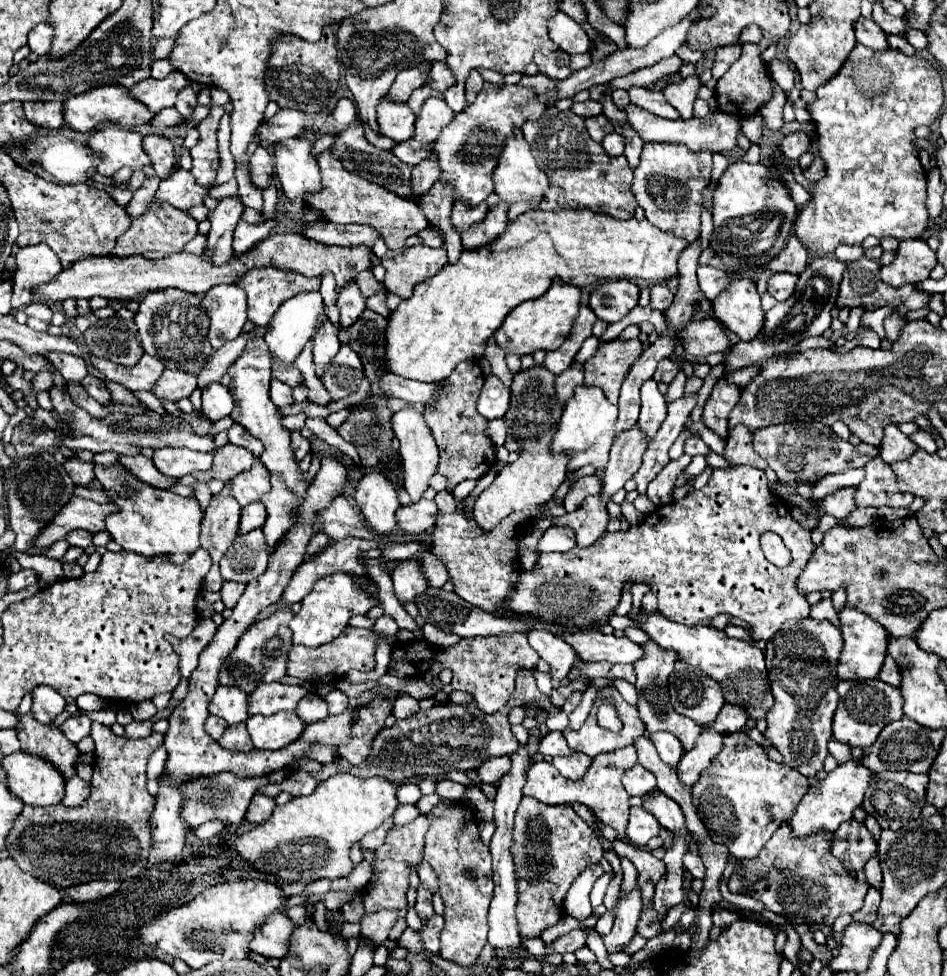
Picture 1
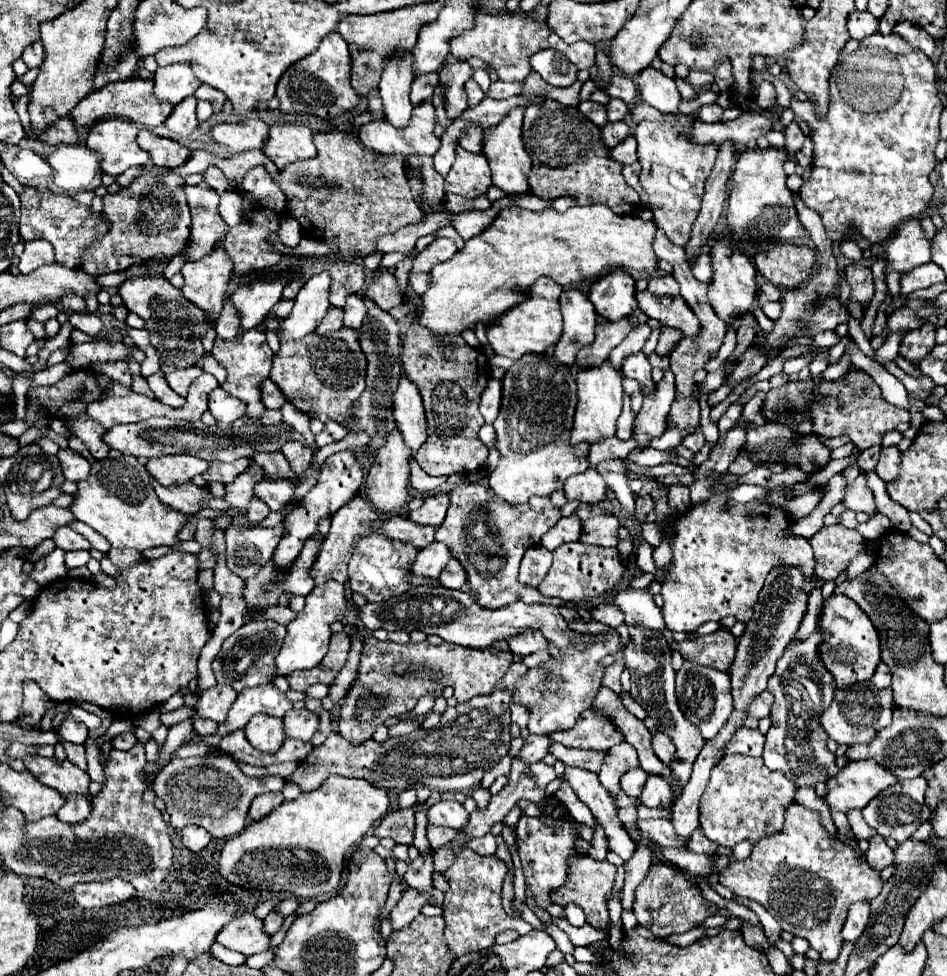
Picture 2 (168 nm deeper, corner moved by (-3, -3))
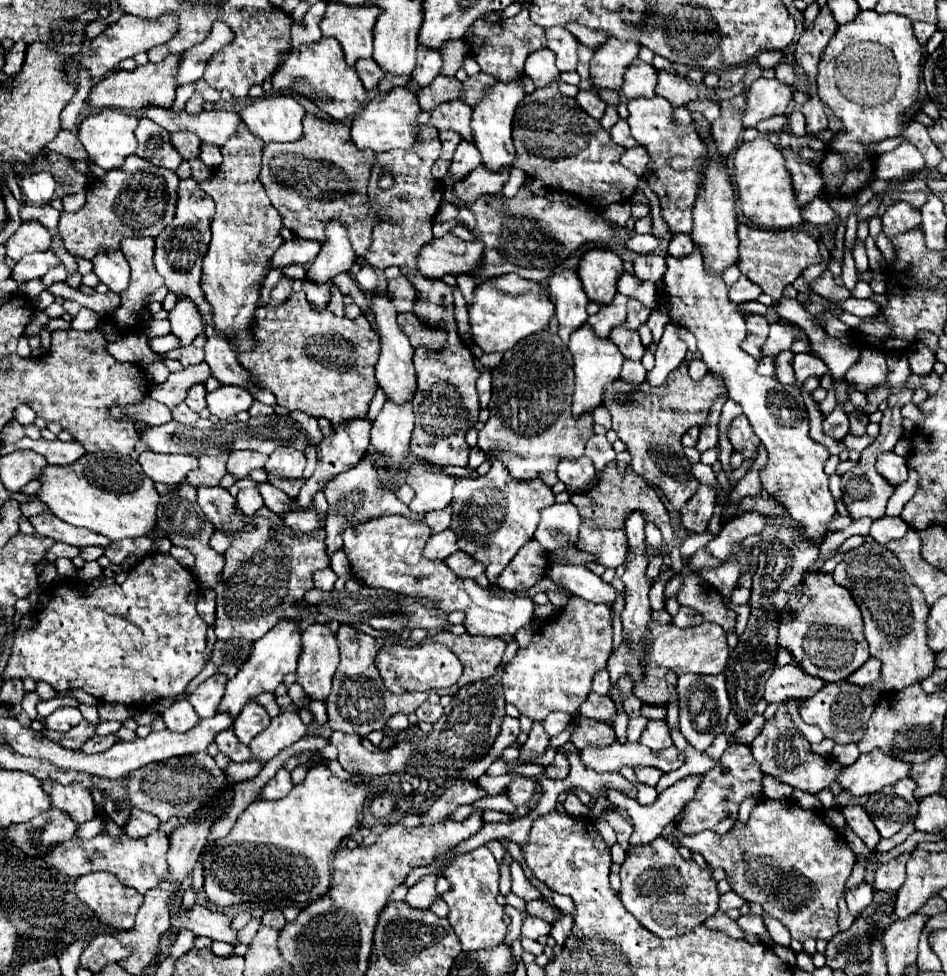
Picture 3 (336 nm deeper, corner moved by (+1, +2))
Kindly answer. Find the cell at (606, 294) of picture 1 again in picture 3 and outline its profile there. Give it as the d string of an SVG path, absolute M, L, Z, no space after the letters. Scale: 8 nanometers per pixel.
M589 250L577 270L591 302L611 304L617 294L617 280L623 274L623 260L611 250Z

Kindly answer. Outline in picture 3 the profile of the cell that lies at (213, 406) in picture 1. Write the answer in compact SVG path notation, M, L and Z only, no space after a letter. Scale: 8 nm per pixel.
M221 386L213 392L207 392L207 408L217 418L235 416L241 410L249 410L253 396L237 386Z

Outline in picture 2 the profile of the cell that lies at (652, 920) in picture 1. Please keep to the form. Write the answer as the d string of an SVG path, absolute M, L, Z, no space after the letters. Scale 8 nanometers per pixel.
M659 861L651 865L651 871L643 879L643 883L635 889L633 913L639 925L647 927L655 937L669 937L673 933L685 933L697 925L701 925L707 917L719 911L717 903L711 903L703 897L699 885L691 881L683 871L673 869L667 861Z

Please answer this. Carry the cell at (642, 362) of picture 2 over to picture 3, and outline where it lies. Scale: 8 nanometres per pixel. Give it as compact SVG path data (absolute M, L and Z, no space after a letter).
M623 324L623 326L617 326L617 328L611 332L609 338L611 338L611 342L619 348L619 352L621 352L627 360L641 362L641 358L643 358L643 354L645 354L645 346L641 344L637 330L631 330L631 328L627 328L627 326Z

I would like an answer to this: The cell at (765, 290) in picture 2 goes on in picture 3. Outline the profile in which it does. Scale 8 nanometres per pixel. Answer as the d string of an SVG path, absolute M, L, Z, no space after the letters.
M741 276L737 280L737 284L729 290L729 298L735 304L743 304L743 302L749 302L749 300L757 300L761 294L763 294L763 290L759 286L755 286L755 282L751 282L745 276Z

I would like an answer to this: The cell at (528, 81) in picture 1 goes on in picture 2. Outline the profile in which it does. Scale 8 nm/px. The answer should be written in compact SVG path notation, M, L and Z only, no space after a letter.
M495 81L489 87L489 97L493 99L507 99L511 95L517 95L523 89L523 83L503 83L503 81Z

